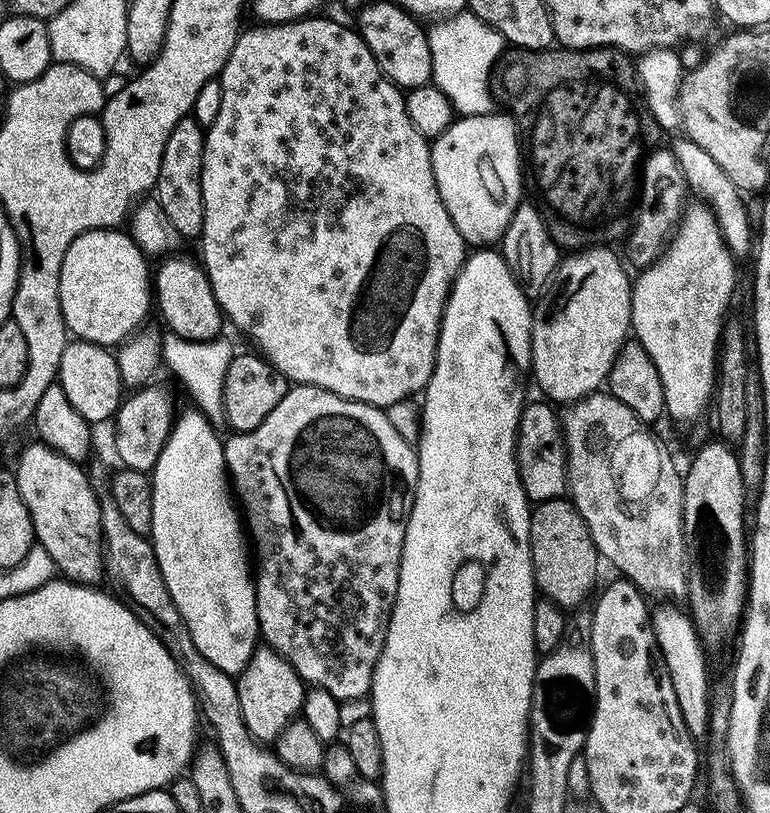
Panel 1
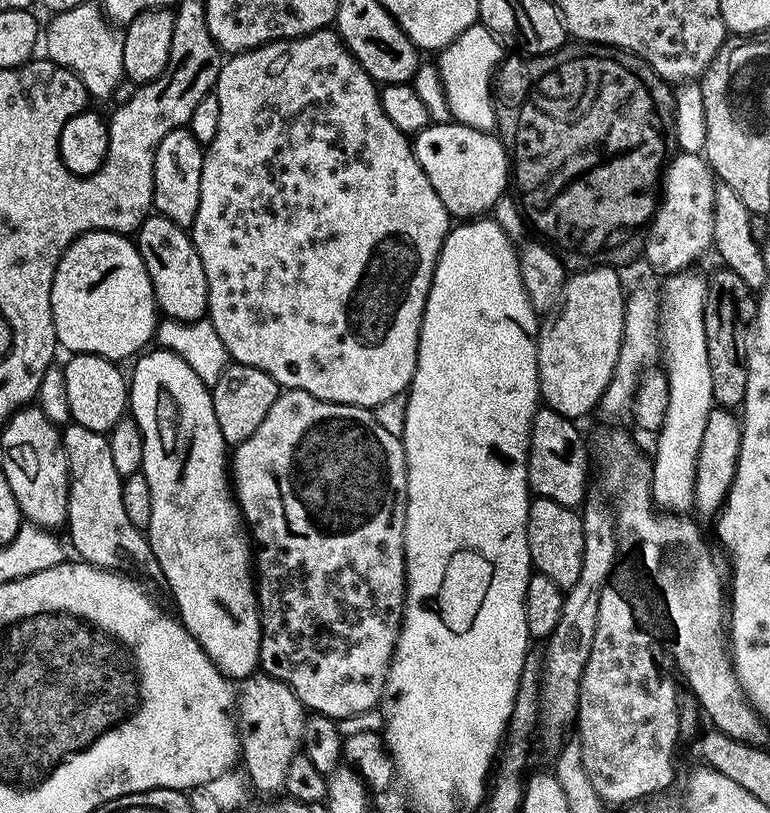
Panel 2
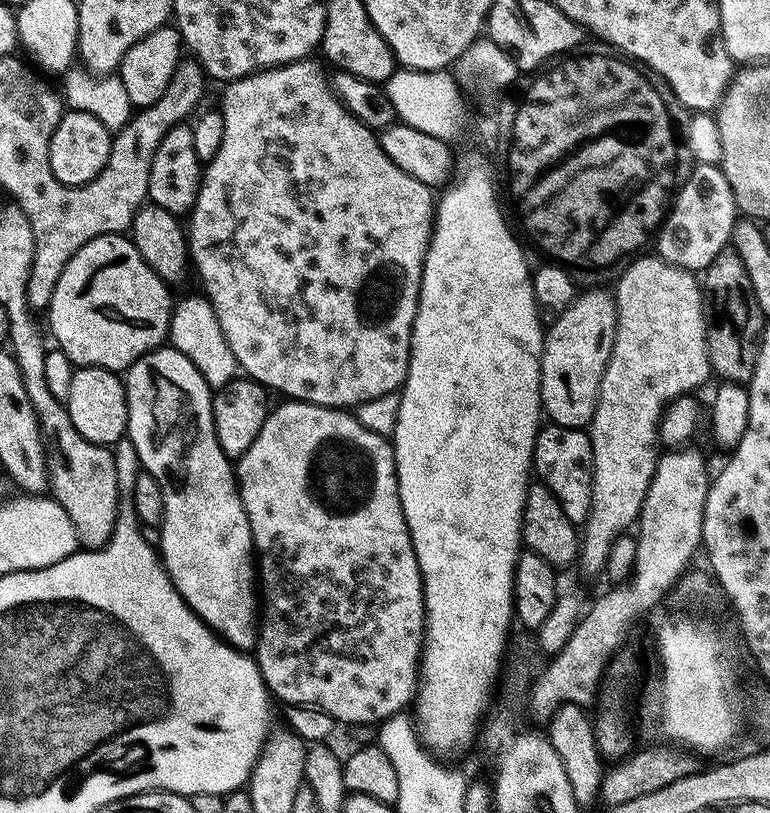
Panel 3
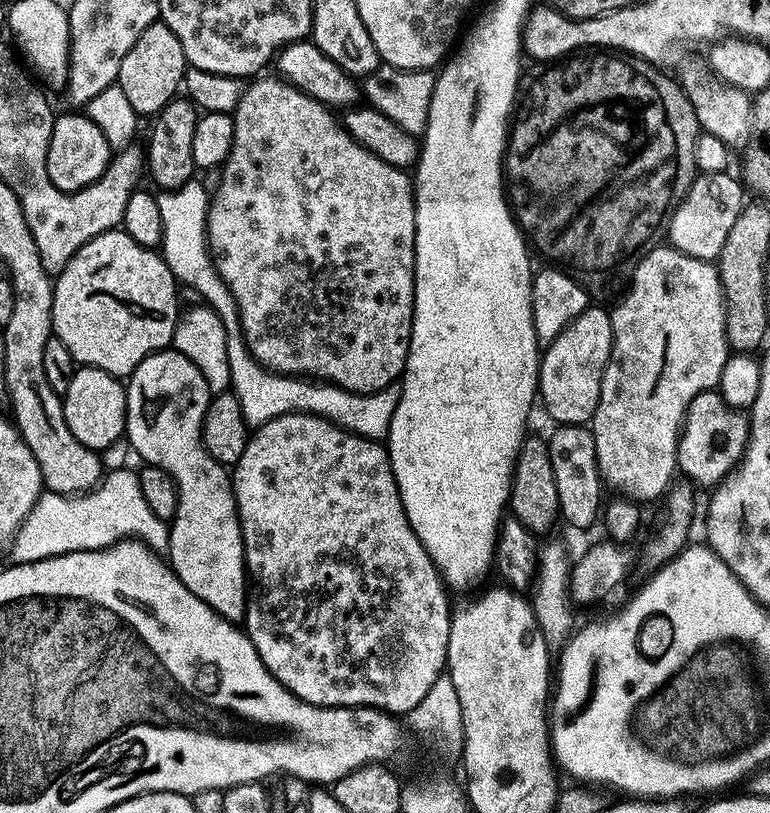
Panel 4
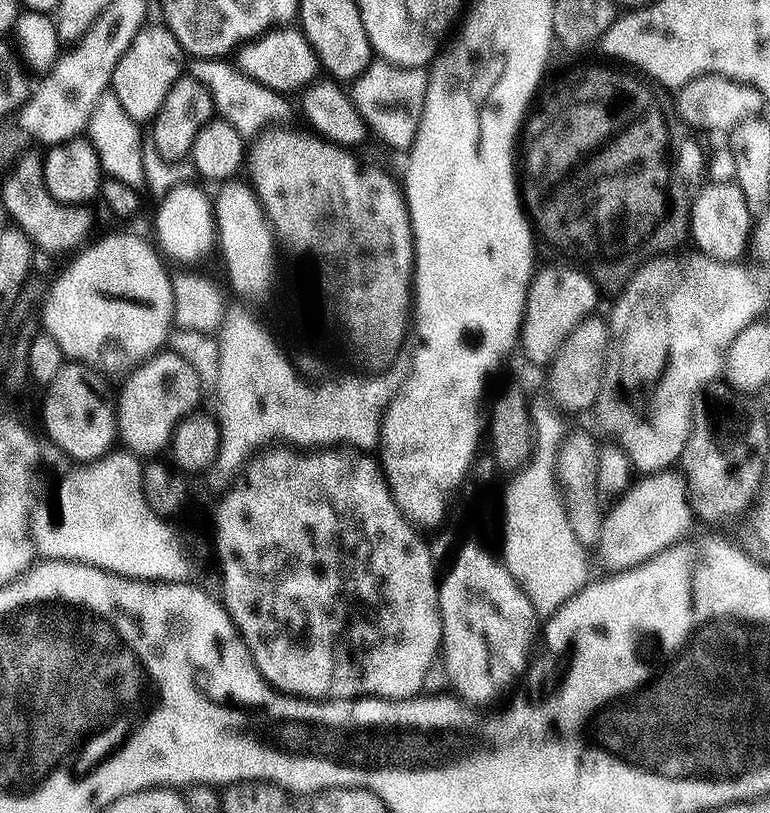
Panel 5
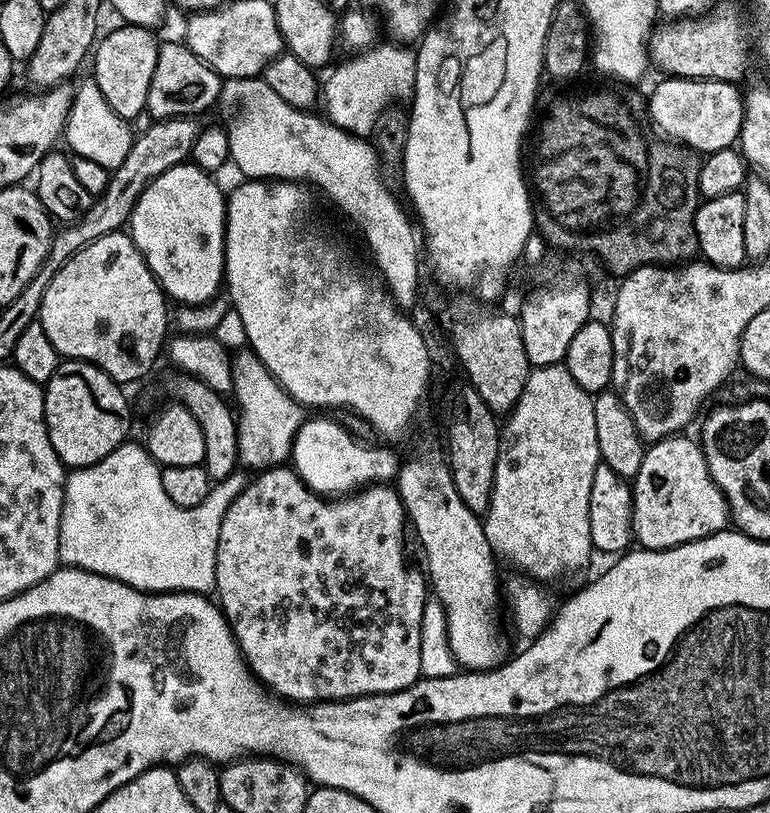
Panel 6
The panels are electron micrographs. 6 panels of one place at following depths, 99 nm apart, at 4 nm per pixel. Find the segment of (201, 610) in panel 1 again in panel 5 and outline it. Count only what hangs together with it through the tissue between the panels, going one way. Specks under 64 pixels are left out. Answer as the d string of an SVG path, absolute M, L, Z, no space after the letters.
M169 346L163 352L156 352L146 358L128 377L124 388L122 432L124 436L128 435L128 440L132 443L131 451L144 458L171 457L178 430L190 418L200 414L205 399L202 374L198 374L198 366L194 366L186 354Z

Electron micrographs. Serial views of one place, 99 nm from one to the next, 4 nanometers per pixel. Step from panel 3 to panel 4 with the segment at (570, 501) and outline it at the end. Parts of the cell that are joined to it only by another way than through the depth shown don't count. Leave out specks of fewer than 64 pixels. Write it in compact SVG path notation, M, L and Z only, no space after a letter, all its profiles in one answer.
M566 424L555 430L557 432L552 437L547 437L546 443L550 454L550 466L554 470L554 482L558 486L560 515L576 528L588 528L595 520L597 523L602 512L602 503L600 504L602 481L596 461L592 429L578 424Z

